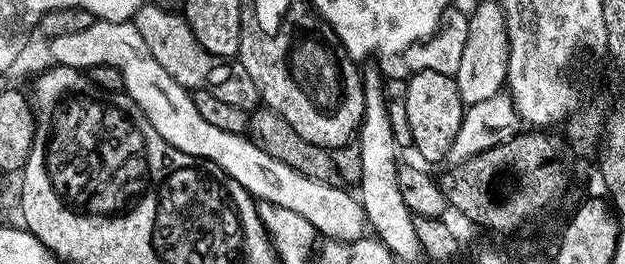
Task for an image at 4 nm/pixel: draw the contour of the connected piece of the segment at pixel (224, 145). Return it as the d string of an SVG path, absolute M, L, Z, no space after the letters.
M93 19L87 30L78 34L62 34L62 38L47 41L48 52L53 61L62 66L89 70L95 64L105 64L108 68L120 72L120 80L128 91L127 99L162 134L170 146L182 150L200 160L209 160L219 166L234 182L241 184L257 201L265 200L277 206L294 210L316 227L321 237L334 240L356 240L366 232L363 206L347 187L334 186L326 181L316 181L304 177L285 162L272 158L252 143L247 135L236 135L210 126L198 114L189 89L182 87L146 50L142 34L138 34L135 23L126 20Z

